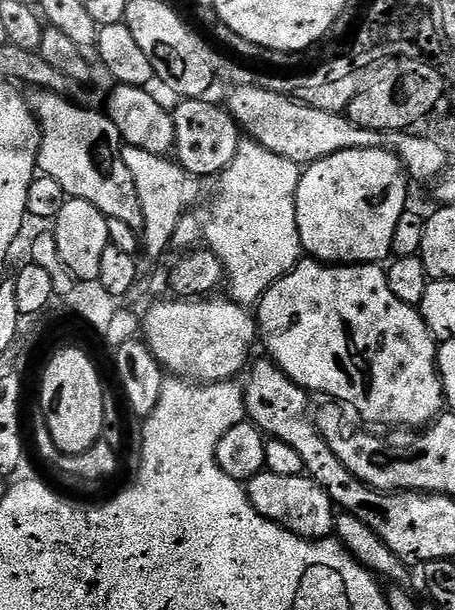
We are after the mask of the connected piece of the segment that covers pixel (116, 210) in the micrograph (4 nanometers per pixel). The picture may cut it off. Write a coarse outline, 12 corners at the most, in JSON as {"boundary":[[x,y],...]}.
{"boundary":[[36,92],[40,174],[138,233],[144,211],[104,110]]}

